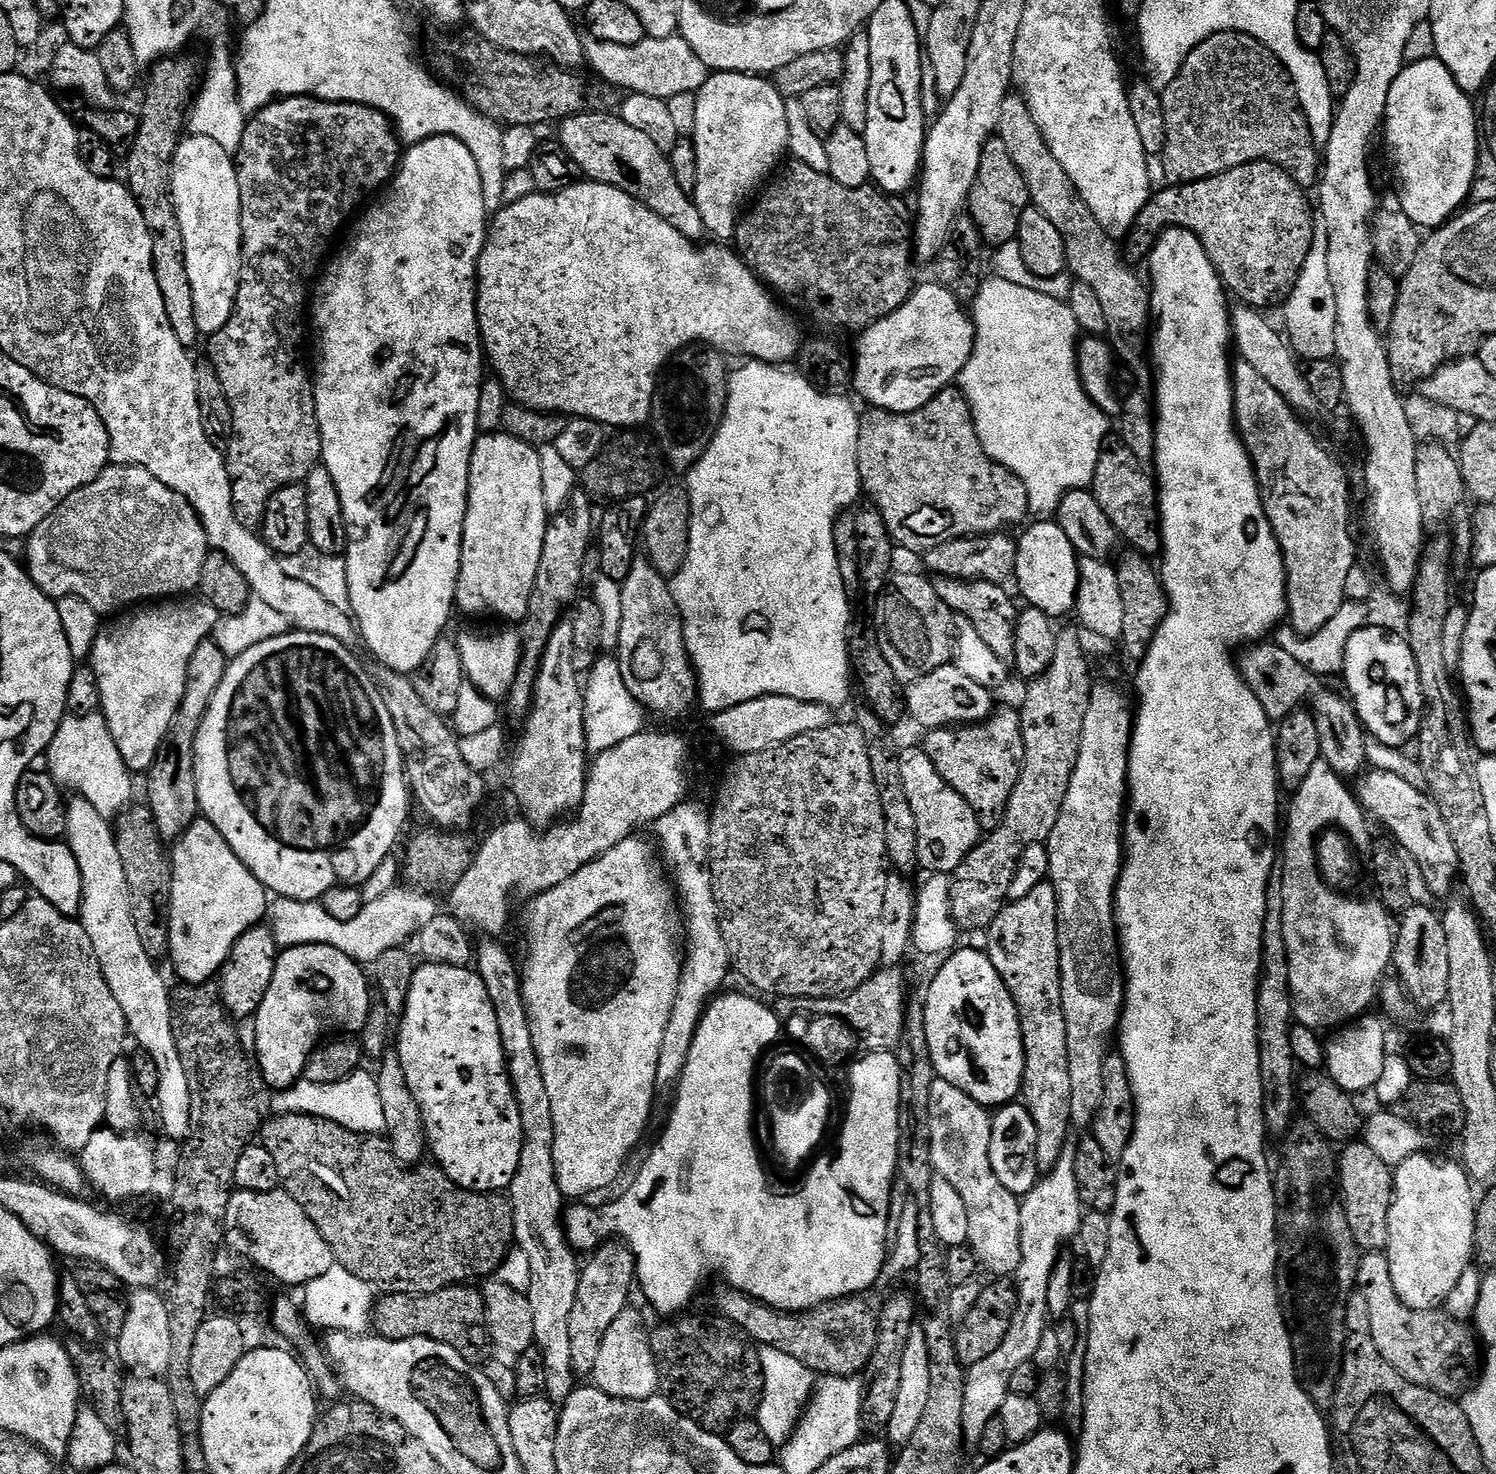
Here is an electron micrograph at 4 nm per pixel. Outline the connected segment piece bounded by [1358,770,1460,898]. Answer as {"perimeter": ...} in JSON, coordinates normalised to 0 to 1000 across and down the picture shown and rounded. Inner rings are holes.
{"perimeter":[[[914,522],[908,527],[908,531],[909,547],[918,557],[923,556],[930,564],[934,570],[932,572],[951,588],[953,601],[956,601],[958,609],[967,607],[971,599],[973,597],[974,599],[976,583],[975,577],[972,577],[972,569],[969,569],[969,563],[964,556],[964,550],[961,550],[957,541],[952,535],[947,535],[931,524]]]}

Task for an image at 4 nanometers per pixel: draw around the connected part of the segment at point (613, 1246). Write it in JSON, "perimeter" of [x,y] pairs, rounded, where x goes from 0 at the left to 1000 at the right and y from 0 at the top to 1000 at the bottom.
{"perimeter":[[[409,840],[402,844],[404,845],[395,850],[393,858],[391,857],[388,861],[386,881],[384,881],[384,889],[381,891],[381,921],[382,929],[388,935],[395,934],[397,924],[400,924],[400,918],[402,917],[402,908],[405,908],[408,897],[420,887],[420,879],[422,874],[424,877],[426,868],[425,851],[419,843]]]}

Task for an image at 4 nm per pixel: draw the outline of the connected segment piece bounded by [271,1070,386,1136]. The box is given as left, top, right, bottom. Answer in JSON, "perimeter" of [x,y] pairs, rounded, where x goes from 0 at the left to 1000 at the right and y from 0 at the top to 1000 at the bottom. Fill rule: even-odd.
{"perimeter":[[[237,727],[230,733],[221,736],[211,736],[210,734],[203,733],[200,737],[196,737],[185,740],[182,743],[184,744],[182,746],[181,754],[184,756],[201,754],[205,757],[218,758],[221,761],[228,763],[231,767],[240,768],[244,771],[256,769],[258,765],[258,758],[255,754],[255,743],[253,742],[252,731],[249,727],[247,729],[243,727]]]}

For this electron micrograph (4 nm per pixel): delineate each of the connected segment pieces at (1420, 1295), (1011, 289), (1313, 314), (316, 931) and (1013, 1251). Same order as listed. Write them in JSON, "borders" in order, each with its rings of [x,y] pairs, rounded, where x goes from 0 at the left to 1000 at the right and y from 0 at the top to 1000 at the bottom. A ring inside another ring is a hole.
{"borders":[[[[955,784],[943,784],[932,790],[930,801],[929,837],[926,851],[929,856],[929,867],[932,867],[932,875],[934,875],[934,881],[937,881],[943,889],[962,888],[969,875],[974,872],[977,863],[985,857],[987,849],[985,832],[988,814],[986,811],[984,812],[985,801],[979,794],[978,789],[973,786],[962,787],[960,784]]],[[[666,187],[667,187],[664,190],[658,189],[656,192],[655,196],[652,197],[651,204],[651,208],[652,208],[652,212],[651,211],[652,234],[650,238],[650,242],[647,244],[646,248],[642,252],[640,263],[644,267],[646,273],[648,275],[652,294],[659,308],[664,314],[672,316],[672,319],[675,319],[678,322],[680,322],[680,324],[683,324],[683,330],[686,330],[686,335],[687,336],[688,348],[692,349],[693,347],[693,351],[701,351],[705,348],[706,344],[710,341],[710,338],[713,334],[717,333],[717,331],[727,331],[729,329],[731,319],[734,316],[735,306],[737,305],[739,301],[739,295],[738,296],[739,283],[737,280],[734,278],[734,275],[731,275],[731,273],[729,273],[722,258],[722,250],[719,248],[719,240],[723,226],[721,218],[718,218],[718,210],[715,210],[714,204],[702,202],[702,199],[697,199],[695,195],[686,195],[686,193],[681,193],[679,190],[670,190],[668,188],[670,187]]],[[[880,159],[877,162],[876,172],[873,172],[872,182],[862,202],[857,207],[858,217],[861,219],[860,228],[867,242],[872,245],[890,244],[893,241],[893,214],[894,208],[892,208],[892,194],[889,194],[889,182],[886,180],[888,161]]],[[[265,601],[255,609],[243,614],[242,620],[235,626],[226,626],[218,620],[216,613],[207,611],[191,611],[184,609],[180,613],[180,629],[185,644],[199,643],[205,640],[223,642],[241,655],[249,655],[258,645],[272,641],[273,637],[280,636],[282,628],[290,626],[293,620],[291,607],[286,607],[278,602]]],[[[626,732],[624,737],[622,737],[622,783],[623,784],[623,791],[625,797],[632,799],[632,802],[635,802],[635,805],[638,805],[638,807],[640,807],[643,816],[646,818],[646,824],[648,824],[648,837],[647,838],[646,846],[648,847],[653,853],[654,860],[658,863],[664,863],[664,866],[674,867],[679,862],[679,860],[682,858],[683,853],[683,824],[682,823],[682,814],[675,810],[675,807],[672,807],[672,805],[670,805],[670,802],[667,802],[667,796],[664,796],[664,794],[662,791],[662,769],[663,769],[663,757],[661,752],[657,749],[651,748],[651,745],[648,745],[648,742],[646,742],[643,739],[640,739],[640,737],[635,737],[635,734]]]]}

